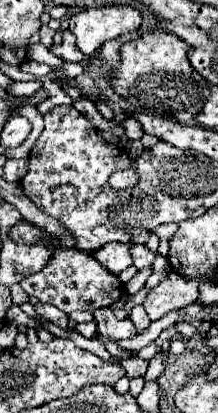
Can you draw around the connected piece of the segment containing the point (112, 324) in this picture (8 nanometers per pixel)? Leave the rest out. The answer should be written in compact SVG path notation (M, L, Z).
M98 309L94 313L94 319L98 323L98 333L106 335L110 339L116 341L124 341L124 339L132 339L136 335L134 323L130 319L116 319L112 309Z

